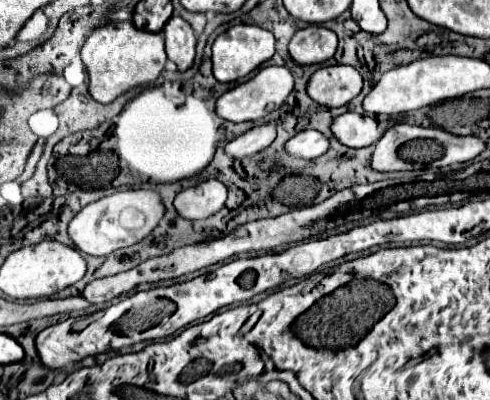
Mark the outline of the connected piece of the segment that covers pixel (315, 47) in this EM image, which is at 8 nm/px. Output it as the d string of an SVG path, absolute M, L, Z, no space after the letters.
M317 25L297 31L289 43L289 53L299 65L323 63L335 55L335 49L337 49L337 35Z

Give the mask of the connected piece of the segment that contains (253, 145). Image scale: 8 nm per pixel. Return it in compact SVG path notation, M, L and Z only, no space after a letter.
M265 123L259 127L253 127L249 131L245 131L243 135L235 137L233 141L229 141L225 145L225 155L229 155L231 159L243 159L249 155L257 155L261 151L265 151L277 137L277 123Z

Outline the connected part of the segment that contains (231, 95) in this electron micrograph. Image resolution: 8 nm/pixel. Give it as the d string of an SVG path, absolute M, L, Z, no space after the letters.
M263 67L253 79L229 89L227 93L223 93L217 103L215 103L215 113L231 123L243 123L243 121L255 121L255 119L263 119L265 115L269 115L271 111L279 109L283 105L283 101L287 99L287 95L293 91L293 75L287 67Z

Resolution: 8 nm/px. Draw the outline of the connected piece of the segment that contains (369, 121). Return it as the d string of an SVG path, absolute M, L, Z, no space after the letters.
M353 111L335 117L331 123L331 133L339 143L347 147L367 147L381 137L373 117L363 117Z

